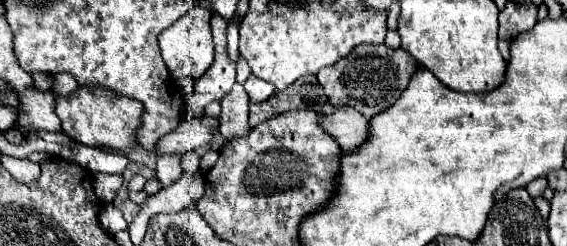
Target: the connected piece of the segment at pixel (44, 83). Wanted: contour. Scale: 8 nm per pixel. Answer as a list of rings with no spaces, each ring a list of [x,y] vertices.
[[[31,73],[31,76],[34,81],[34,86],[37,90],[48,91],[52,88],[53,77],[45,73]]]

